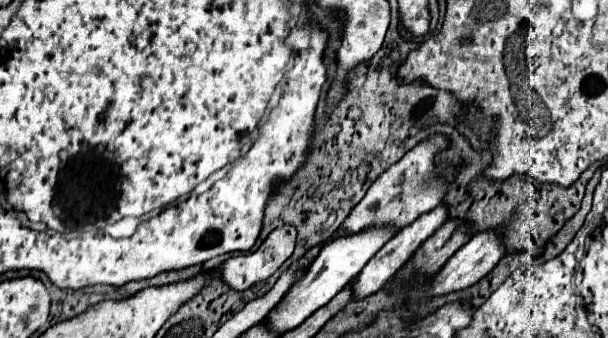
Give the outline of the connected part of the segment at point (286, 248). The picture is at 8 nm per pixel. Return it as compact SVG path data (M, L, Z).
M283 225L271 231L255 253L231 257L223 263L223 279L235 291L245 291L251 285L271 277L293 253L297 231L293 225Z

